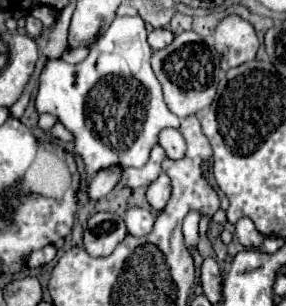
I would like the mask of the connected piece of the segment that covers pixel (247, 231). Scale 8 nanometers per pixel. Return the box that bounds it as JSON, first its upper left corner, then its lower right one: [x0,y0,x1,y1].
[236,217,264,249]

